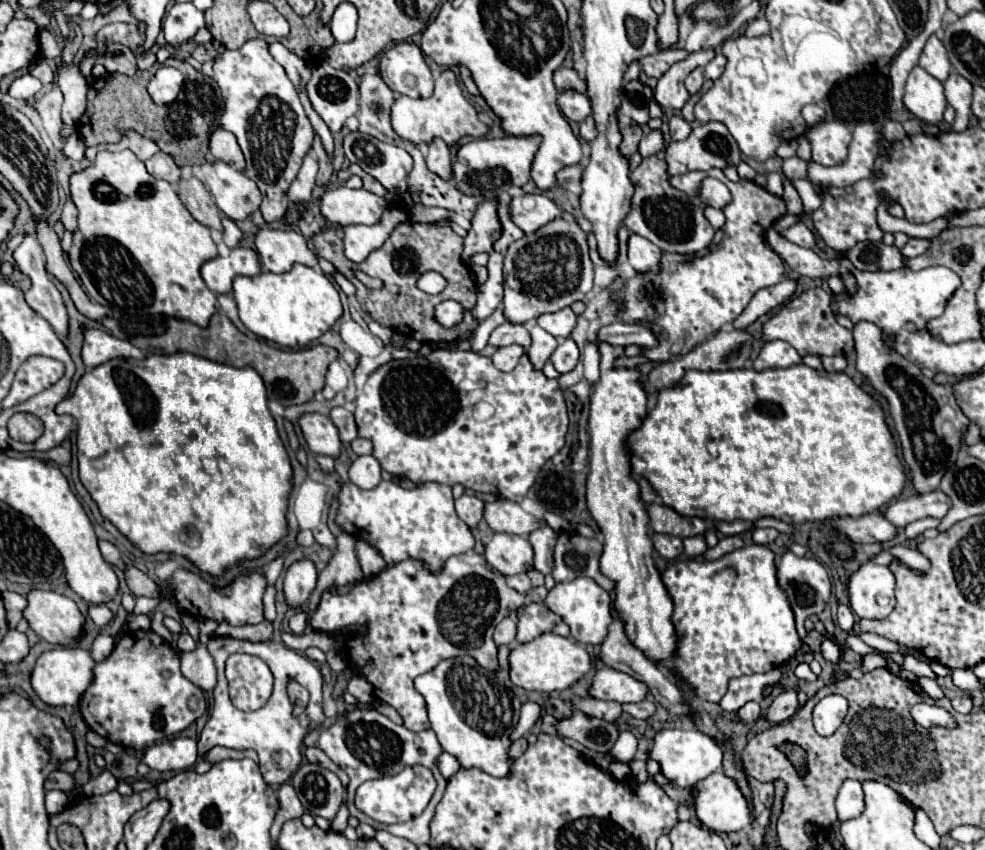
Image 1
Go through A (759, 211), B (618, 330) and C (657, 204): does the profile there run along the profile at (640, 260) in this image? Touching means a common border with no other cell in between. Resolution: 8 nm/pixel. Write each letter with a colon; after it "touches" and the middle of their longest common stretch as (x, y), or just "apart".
A: touches (652, 270)
B: apart
C: touches (648, 239)

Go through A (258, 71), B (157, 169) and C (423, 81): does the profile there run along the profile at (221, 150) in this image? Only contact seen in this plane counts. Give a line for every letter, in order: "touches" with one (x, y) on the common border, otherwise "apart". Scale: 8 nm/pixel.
A: touches (237, 143)
B: apart
C: apart

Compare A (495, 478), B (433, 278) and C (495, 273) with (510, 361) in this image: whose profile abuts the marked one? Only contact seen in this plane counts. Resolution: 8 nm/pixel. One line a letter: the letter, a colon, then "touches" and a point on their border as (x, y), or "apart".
A: touches (504, 370)
B: apart
C: apart

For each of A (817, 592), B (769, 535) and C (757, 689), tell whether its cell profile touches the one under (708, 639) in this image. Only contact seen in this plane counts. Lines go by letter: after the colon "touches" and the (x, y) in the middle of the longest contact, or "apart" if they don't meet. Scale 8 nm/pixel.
A: touches (787, 599)
B: touches (762, 544)
C: touches (742, 676)

